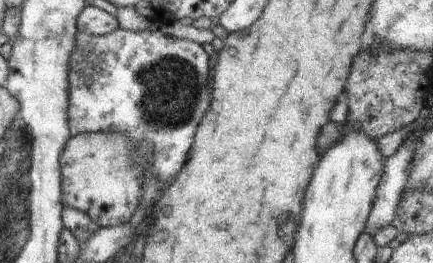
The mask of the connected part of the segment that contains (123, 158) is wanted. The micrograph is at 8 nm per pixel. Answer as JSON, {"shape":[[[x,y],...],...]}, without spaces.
{"shape":[[[80,133],[70,136],[60,155],[62,205],[89,215],[100,228],[130,221],[141,199],[145,173],[141,171],[134,143],[122,133]]]}

